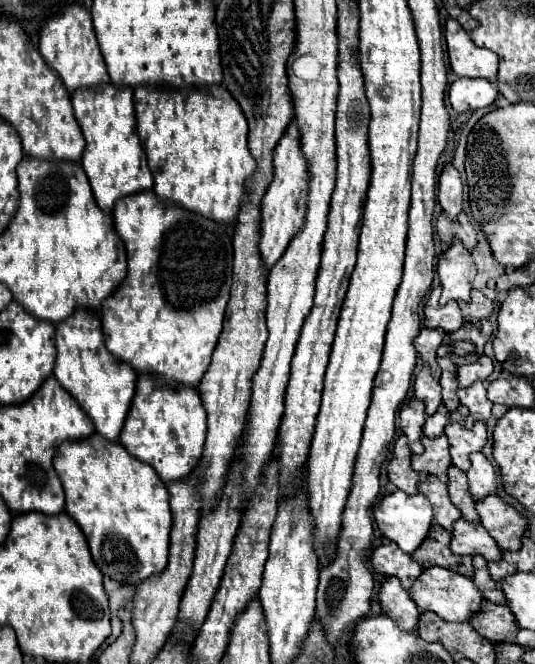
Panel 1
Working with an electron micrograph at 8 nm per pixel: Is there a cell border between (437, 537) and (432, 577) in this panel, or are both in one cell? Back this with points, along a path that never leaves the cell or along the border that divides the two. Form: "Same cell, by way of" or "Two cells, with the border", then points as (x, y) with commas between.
Two cells, with the border (423, 568), (440, 566), (441, 568), (446, 568), (450, 571), (460, 573), (460, 575), (463, 575), (464, 577), (473, 578)

